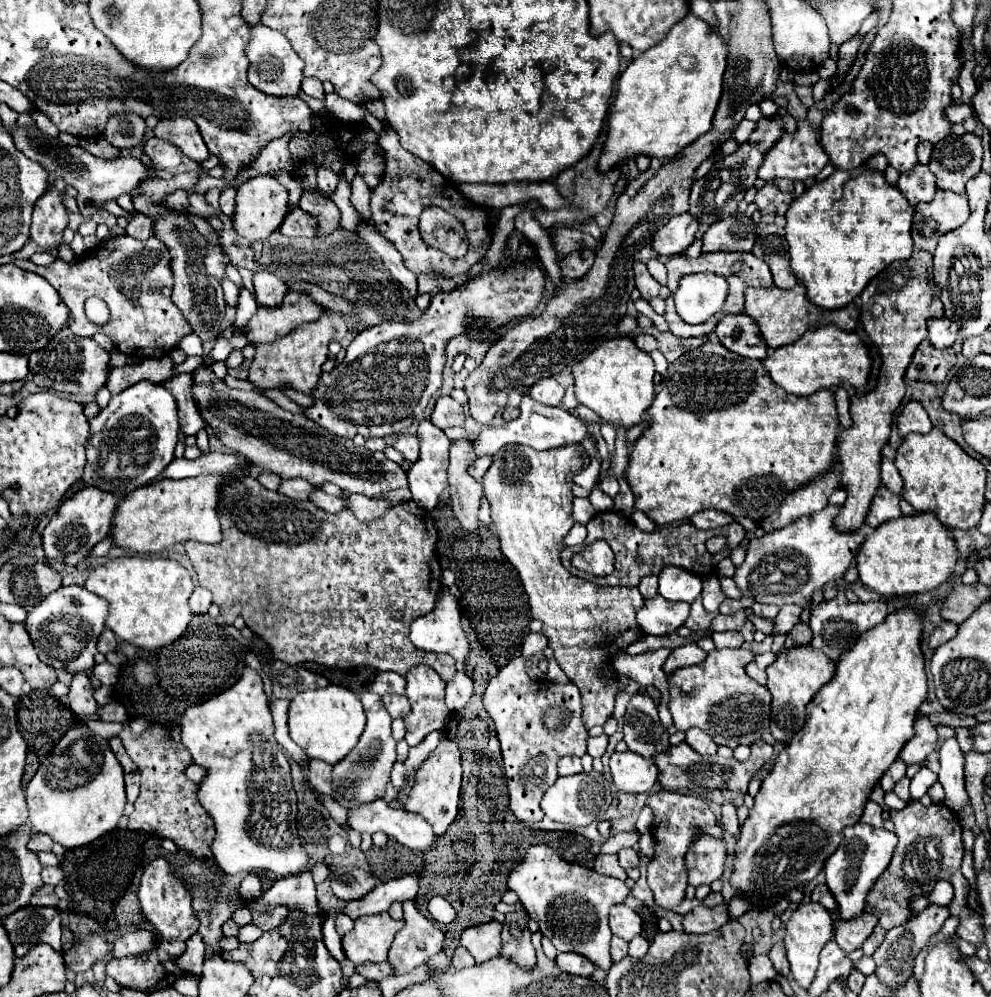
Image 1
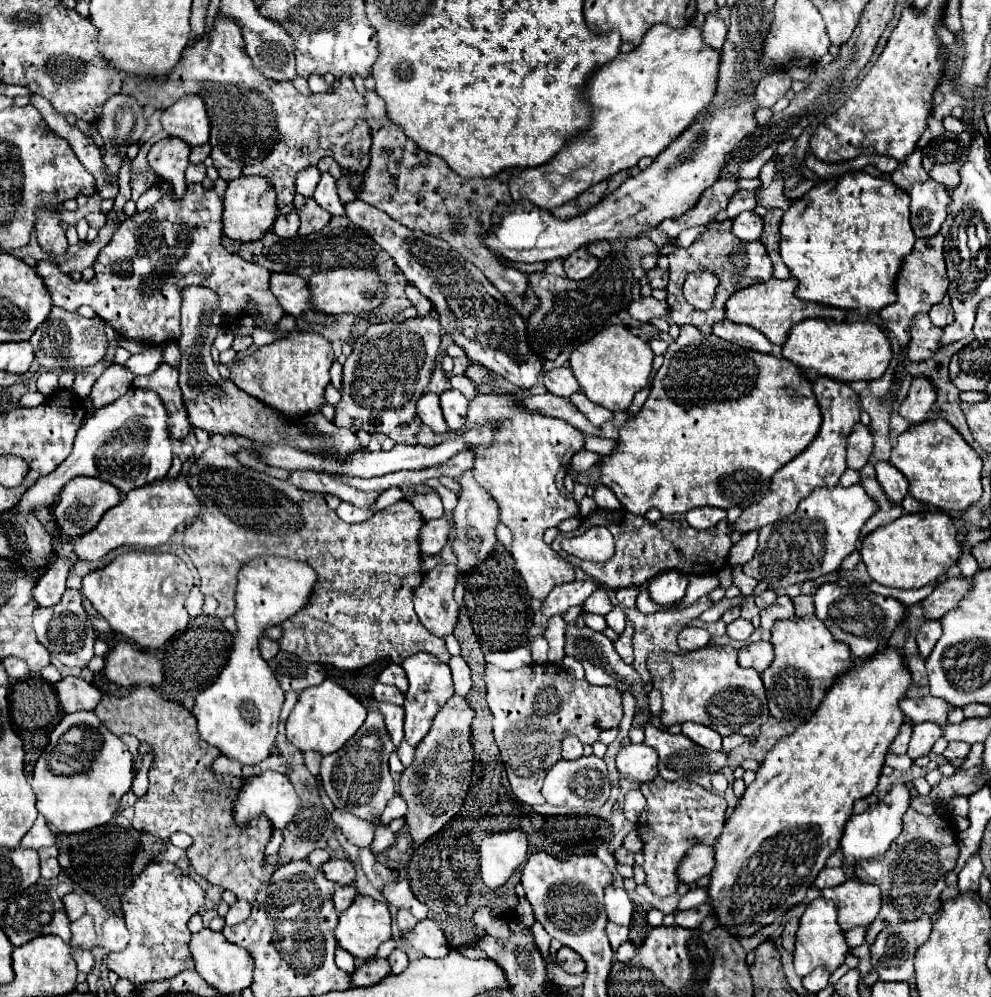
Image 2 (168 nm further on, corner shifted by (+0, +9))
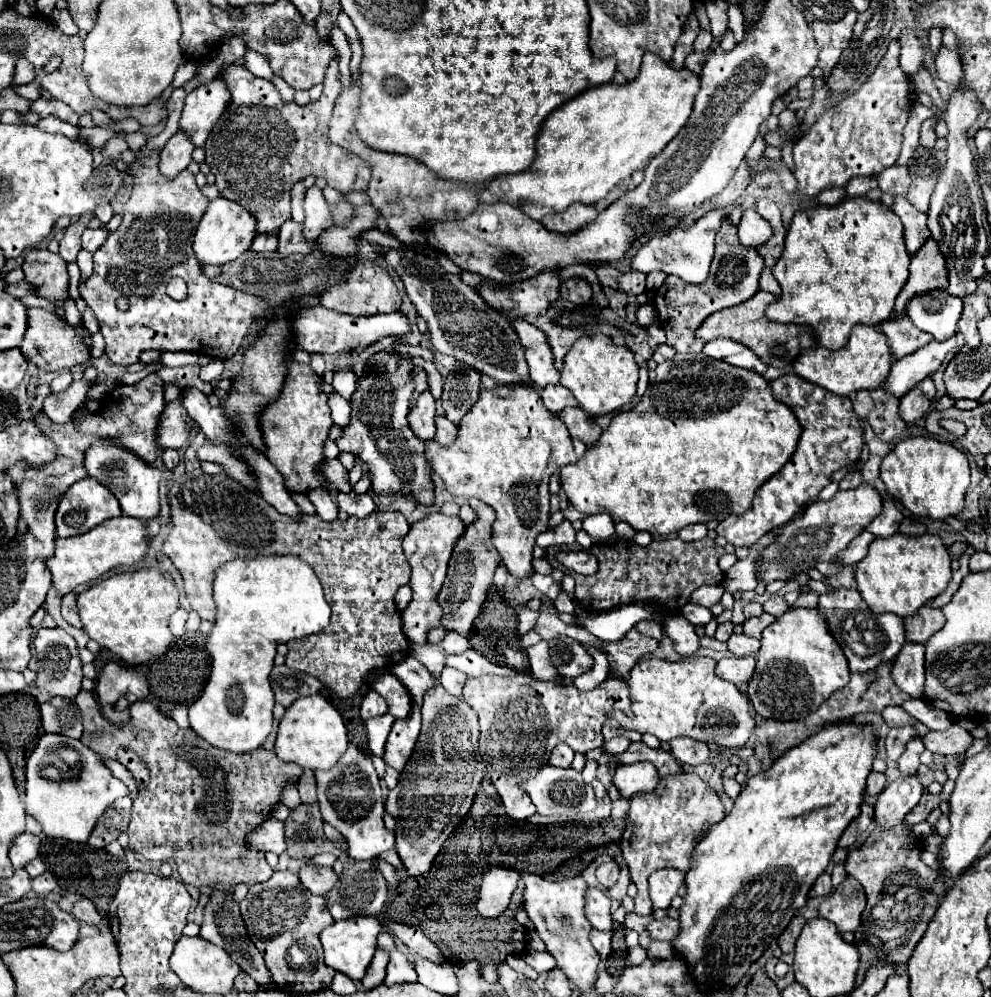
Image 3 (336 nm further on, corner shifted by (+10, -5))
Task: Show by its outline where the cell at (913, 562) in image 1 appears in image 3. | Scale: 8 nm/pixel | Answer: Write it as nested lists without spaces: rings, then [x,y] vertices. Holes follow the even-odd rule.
[[[892,534],[890,538],[876,538],[868,546],[868,554],[856,564],[856,584],[864,602],[874,612],[892,612],[910,616],[928,600],[936,598],[952,580],[950,556],[940,536],[922,534]]]

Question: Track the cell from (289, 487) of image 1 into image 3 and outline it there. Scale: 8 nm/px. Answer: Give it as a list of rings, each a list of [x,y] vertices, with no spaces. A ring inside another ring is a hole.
[[[354,491],[337,494],[340,510],[348,512],[349,516],[365,518],[377,509],[376,504],[368,493],[358,494]]]

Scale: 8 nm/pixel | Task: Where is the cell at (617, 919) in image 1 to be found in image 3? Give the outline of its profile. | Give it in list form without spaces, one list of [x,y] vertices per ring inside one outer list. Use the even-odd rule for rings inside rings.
[[[588,888],[586,894],[586,918],[590,924],[602,932],[610,932],[614,928],[614,920],[610,914],[610,898],[606,892],[598,888]]]

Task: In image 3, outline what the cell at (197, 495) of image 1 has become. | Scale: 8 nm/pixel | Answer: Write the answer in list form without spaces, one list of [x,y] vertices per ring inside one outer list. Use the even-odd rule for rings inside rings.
[[[118,516],[98,524],[94,530],[80,534],[76,538],[58,538],[54,556],[46,560],[48,570],[52,572],[52,584],[58,588],[58,594],[64,596],[76,586],[96,580],[114,566],[132,566],[140,562],[150,546],[146,524],[134,516]]]

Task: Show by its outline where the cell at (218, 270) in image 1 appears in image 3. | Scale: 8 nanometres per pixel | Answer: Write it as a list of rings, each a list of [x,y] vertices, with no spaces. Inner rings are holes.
[[[154,152],[136,172],[132,180],[130,198],[124,204],[124,216],[118,230],[110,232],[106,242],[94,252],[94,272],[90,278],[80,280],[78,290],[86,300],[88,308],[94,312],[100,332],[104,334],[106,354],[112,362],[130,366],[138,360],[142,350],[168,350],[168,352],[202,352],[204,356],[216,360],[234,358],[242,346],[248,342],[252,332],[260,332],[272,320],[272,306],[254,294],[246,294],[232,286],[222,286],[210,280],[192,250],[192,238],[196,226],[208,208],[208,198],[198,190],[194,176],[184,170],[174,180],[166,180],[158,172],[158,152]],[[180,276],[188,284],[188,296],[184,302],[176,302],[166,294],[166,286],[170,278]],[[118,298],[128,298],[128,310],[120,310],[116,306]]]

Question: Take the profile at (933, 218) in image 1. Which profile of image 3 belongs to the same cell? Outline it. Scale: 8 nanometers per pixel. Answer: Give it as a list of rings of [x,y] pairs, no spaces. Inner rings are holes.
[[[904,196],[894,198],[892,210],[900,216],[902,224],[904,224],[904,238],[906,238],[906,248],[910,254],[914,254],[928,238],[930,238],[930,230],[926,226],[928,216],[924,212],[918,212]]]

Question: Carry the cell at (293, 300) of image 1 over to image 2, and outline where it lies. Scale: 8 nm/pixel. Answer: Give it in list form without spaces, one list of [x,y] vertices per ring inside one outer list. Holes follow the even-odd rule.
[[[336,268],[328,272],[316,272],[308,280],[308,286],[312,288],[312,296],[316,296],[316,308],[324,308],[324,312],[332,312],[332,314],[344,314],[344,312],[366,314],[376,310],[386,300],[384,284],[380,276],[372,272],[372,268],[362,268],[362,270]]]

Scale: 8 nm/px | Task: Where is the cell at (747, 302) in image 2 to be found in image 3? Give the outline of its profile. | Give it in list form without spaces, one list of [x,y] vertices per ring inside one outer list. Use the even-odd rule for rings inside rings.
[[[758,292],[754,294],[754,298],[738,304],[738,306],[732,306],[730,310],[720,310],[718,314],[712,314],[710,318],[706,318],[706,322],[702,322],[700,330],[698,330],[698,338],[702,338],[704,342],[708,340],[714,340],[714,338],[730,338],[730,340],[736,340],[744,346],[748,346],[766,366],[774,366],[774,368],[786,368],[790,366],[792,362],[788,362],[788,342],[792,338],[796,338],[796,344],[798,348],[814,348],[818,346],[818,336],[812,332],[806,334],[806,326],[798,326],[798,324],[778,324],[778,322],[772,322],[766,318],[766,308],[770,304],[774,304],[778,298],[772,296],[770,292]]]

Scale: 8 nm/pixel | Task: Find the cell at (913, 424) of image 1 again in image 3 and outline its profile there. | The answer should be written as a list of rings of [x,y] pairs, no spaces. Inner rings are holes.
[[[930,378],[916,384],[908,394],[904,394],[900,398],[900,410],[898,410],[900,418],[906,424],[914,424],[916,420],[920,420],[928,412],[930,404],[934,400],[934,394],[936,394],[936,388]]]

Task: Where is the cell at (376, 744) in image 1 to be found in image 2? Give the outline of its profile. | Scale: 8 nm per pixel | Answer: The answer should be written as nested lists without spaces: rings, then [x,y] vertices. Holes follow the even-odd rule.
[[[372,700],[368,708],[368,718],[360,726],[360,730],[334,754],[322,758],[320,776],[324,782],[324,790],[334,802],[336,808],[352,812],[354,816],[368,820],[372,824],[380,824],[380,816],[390,798],[394,798],[394,782],[388,770],[388,756],[394,750],[394,744],[384,728],[382,716],[376,710],[376,700]]]

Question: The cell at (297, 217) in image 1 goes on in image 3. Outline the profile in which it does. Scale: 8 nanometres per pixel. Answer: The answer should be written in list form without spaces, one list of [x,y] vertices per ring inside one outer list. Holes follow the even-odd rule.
[[[258,234],[252,242],[252,250],[264,254],[264,252],[276,252],[278,248],[278,236],[276,234]]]

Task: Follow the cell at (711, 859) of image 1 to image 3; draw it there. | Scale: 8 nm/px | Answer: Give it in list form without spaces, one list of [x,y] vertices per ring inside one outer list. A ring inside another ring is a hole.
[[[674,868],[656,870],[650,876],[650,898],[654,908],[668,908],[672,898],[678,894],[678,888],[684,886],[686,872]]]

